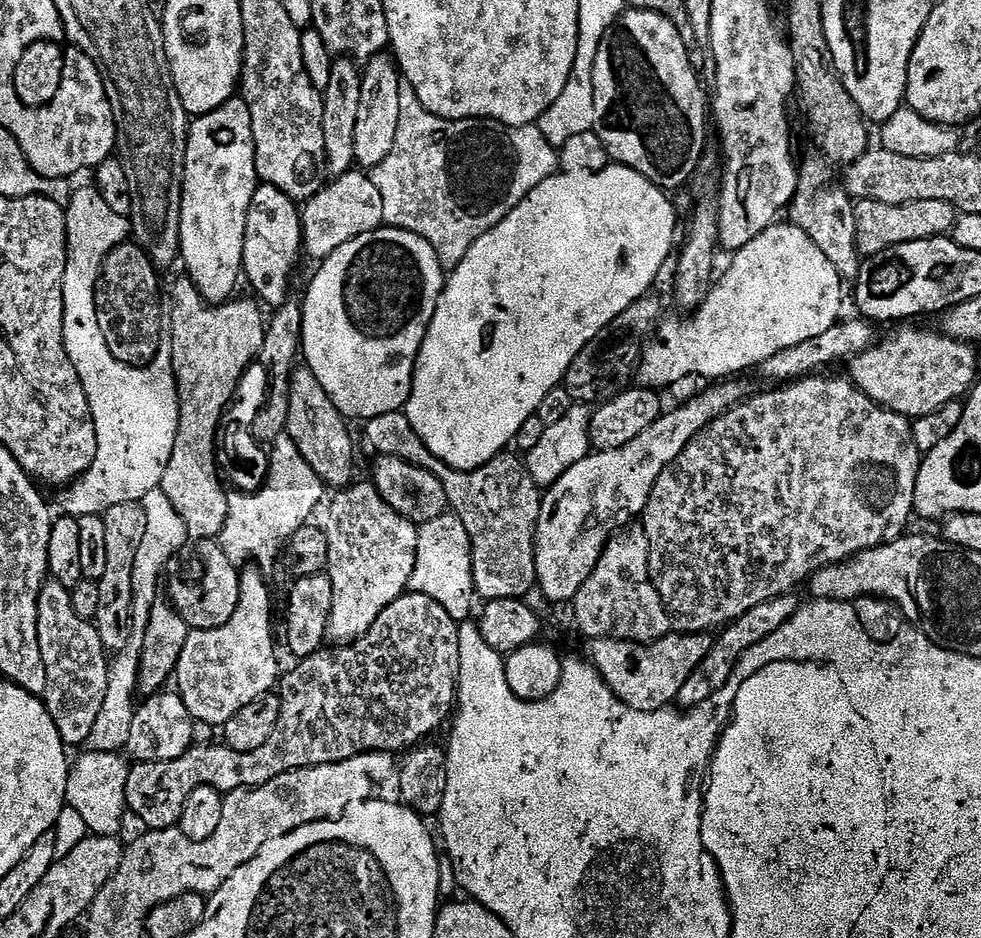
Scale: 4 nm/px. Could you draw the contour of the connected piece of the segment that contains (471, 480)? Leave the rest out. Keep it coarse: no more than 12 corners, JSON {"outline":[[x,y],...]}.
{"outline":[[403,411],[363,425],[373,453],[430,470],[466,526],[481,601],[537,587],[542,489],[519,455],[473,472],[426,450]]}

